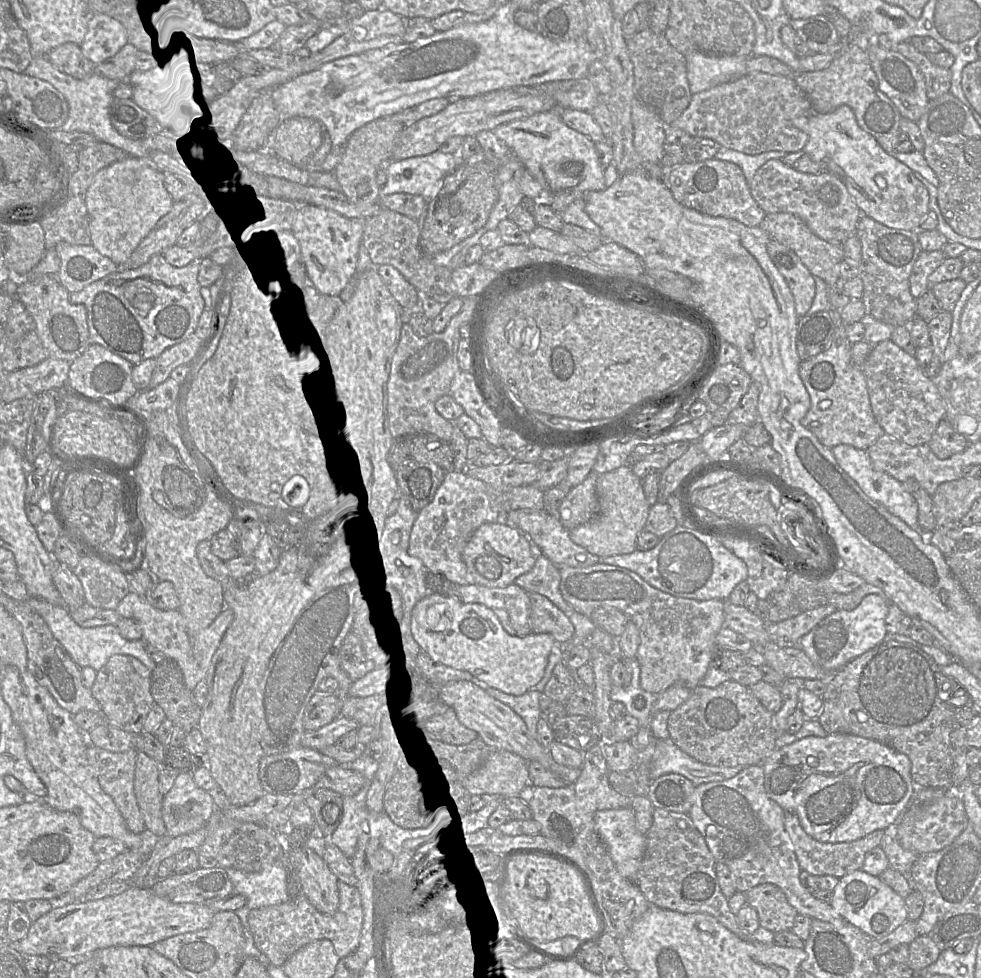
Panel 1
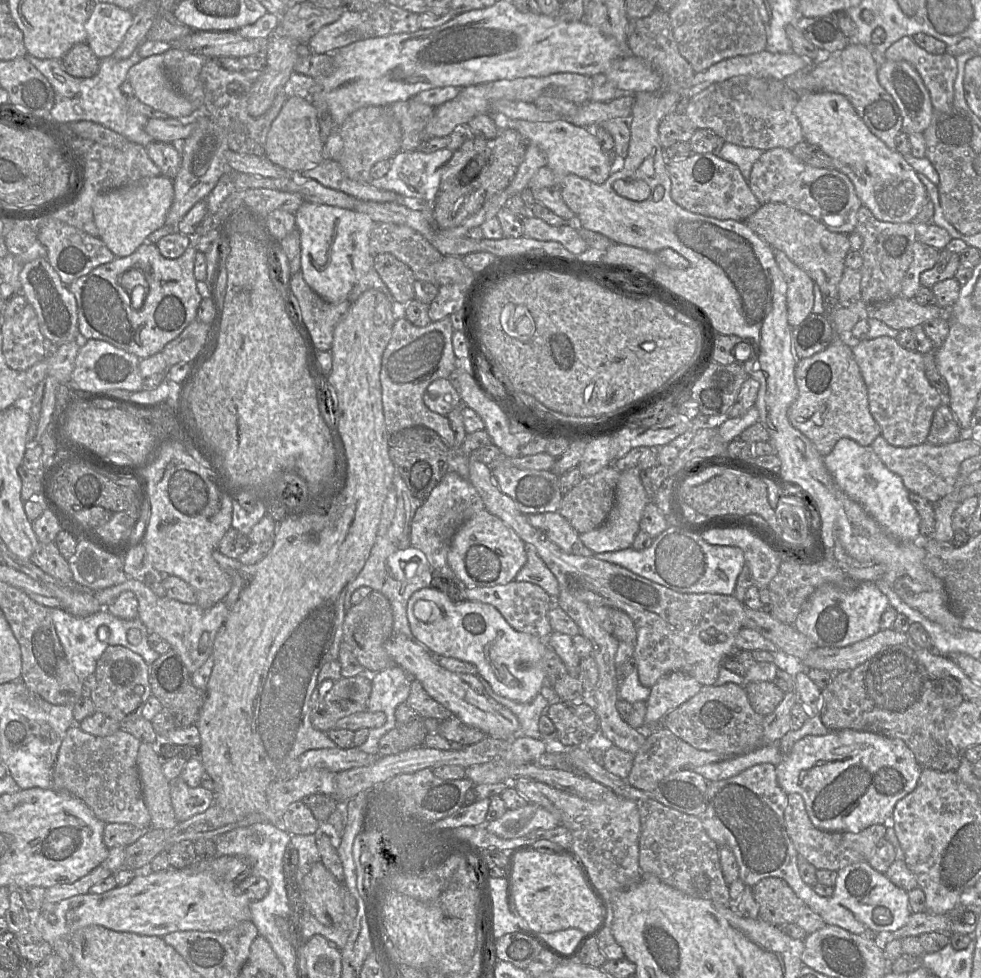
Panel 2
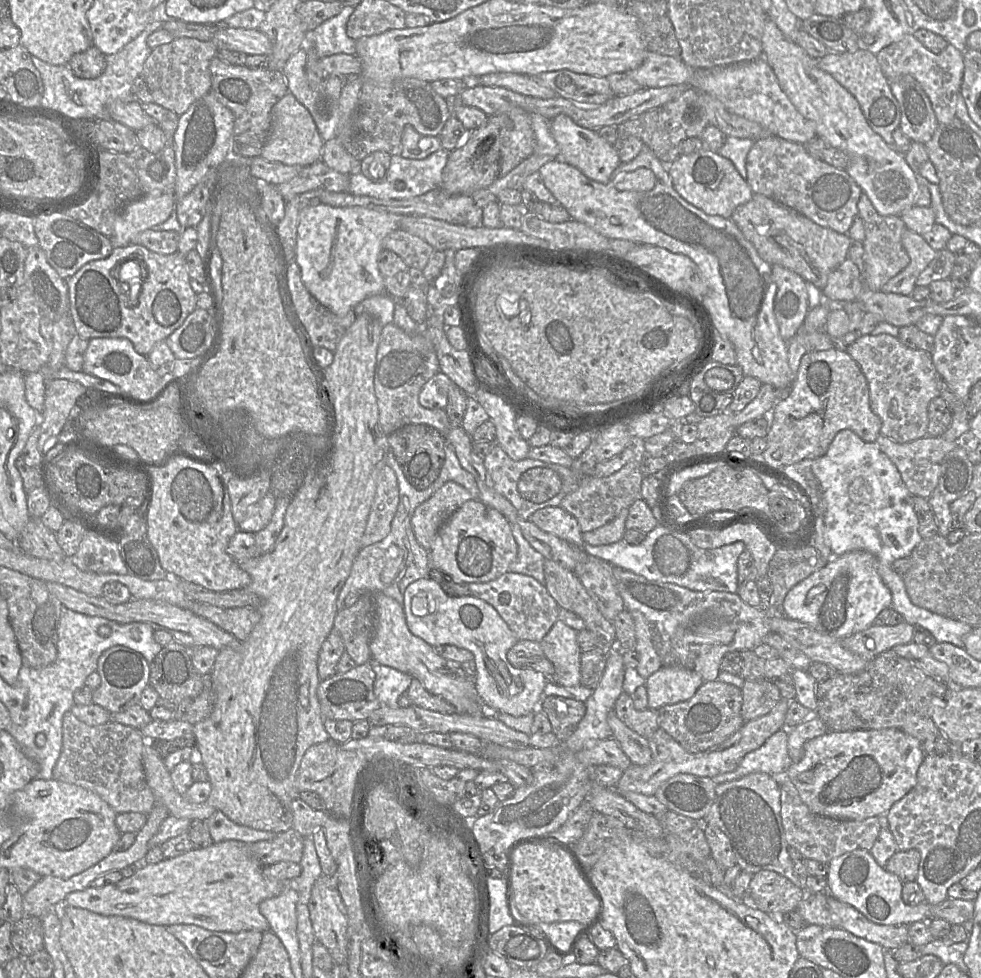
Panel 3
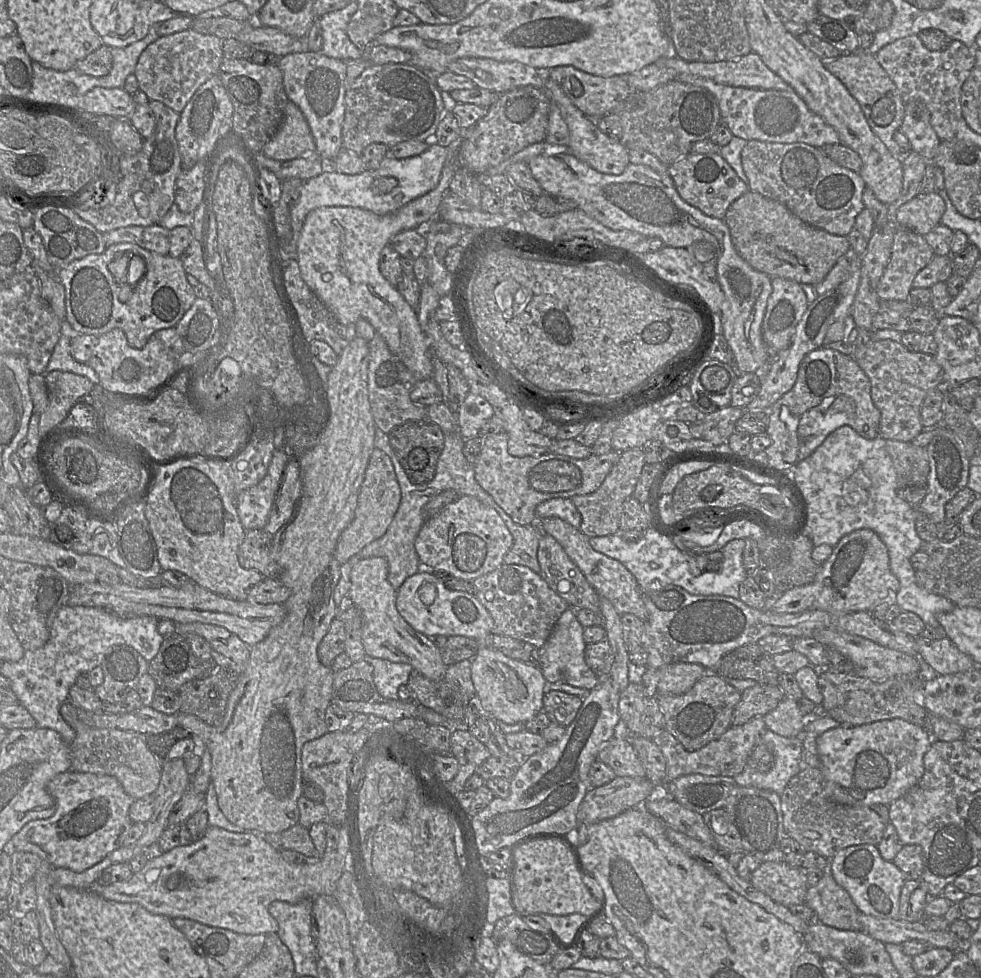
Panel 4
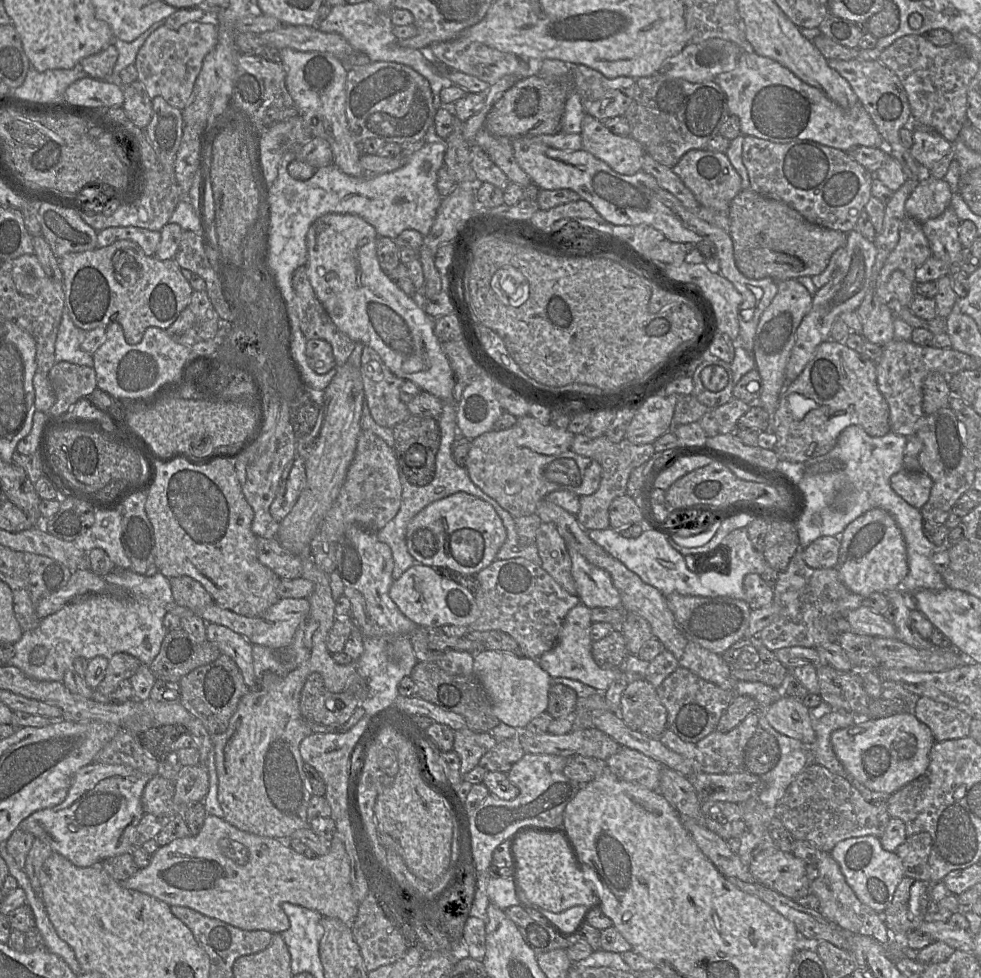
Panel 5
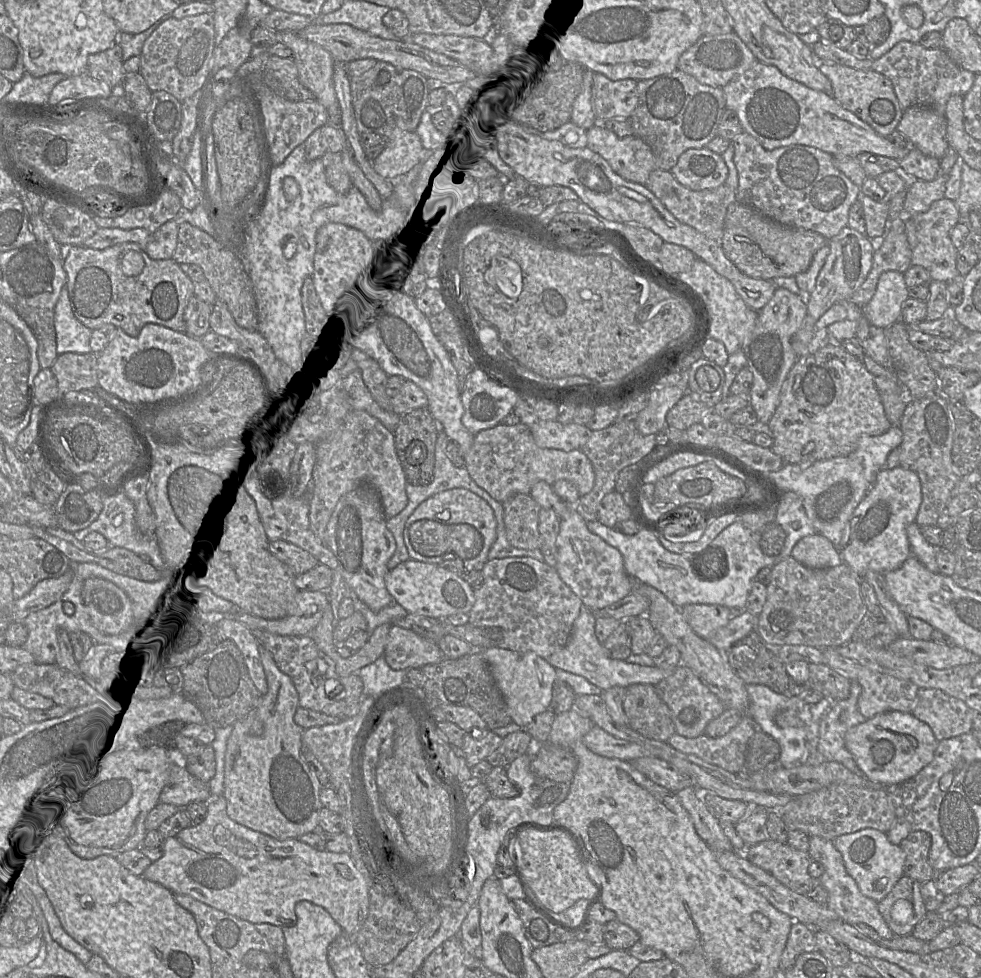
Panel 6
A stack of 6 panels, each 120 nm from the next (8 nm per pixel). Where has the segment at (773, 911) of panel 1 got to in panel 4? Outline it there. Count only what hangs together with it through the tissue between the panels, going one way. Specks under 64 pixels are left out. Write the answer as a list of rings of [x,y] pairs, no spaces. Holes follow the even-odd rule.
[[[785,861],[764,862],[752,873],[752,886],[769,896],[773,901],[786,907],[803,904],[808,889],[807,872],[802,868],[789,866]]]

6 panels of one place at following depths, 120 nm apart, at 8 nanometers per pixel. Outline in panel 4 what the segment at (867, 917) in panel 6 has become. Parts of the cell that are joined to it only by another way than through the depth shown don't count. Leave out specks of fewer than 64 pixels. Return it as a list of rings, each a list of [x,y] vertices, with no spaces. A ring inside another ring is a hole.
[[[830,861],[819,882],[808,887],[804,903],[815,912],[816,921],[840,930],[862,931],[860,911],[832,877]]]

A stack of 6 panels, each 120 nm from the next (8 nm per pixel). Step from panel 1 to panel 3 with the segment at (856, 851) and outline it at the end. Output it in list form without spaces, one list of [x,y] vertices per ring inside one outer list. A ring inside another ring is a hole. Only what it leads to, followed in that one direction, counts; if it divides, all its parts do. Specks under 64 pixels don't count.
[[[781,776],[779,783],[781,819],[786,841],[790,847],[797,849],[806,859],[829,863],[832,859],[856,849],[871,850],[881,831],[878,817],[856,821],[815,814],[801,800],[797,789],[790,780]]]

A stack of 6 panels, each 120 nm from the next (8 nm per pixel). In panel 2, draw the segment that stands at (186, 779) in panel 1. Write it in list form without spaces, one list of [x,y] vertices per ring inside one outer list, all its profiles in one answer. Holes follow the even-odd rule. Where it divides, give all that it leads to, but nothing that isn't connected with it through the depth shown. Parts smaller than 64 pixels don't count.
[[[180,777],[170,782],[170,797],[178,823],[206,811],[214,804],[213,791],[203,786],[191,788]]]

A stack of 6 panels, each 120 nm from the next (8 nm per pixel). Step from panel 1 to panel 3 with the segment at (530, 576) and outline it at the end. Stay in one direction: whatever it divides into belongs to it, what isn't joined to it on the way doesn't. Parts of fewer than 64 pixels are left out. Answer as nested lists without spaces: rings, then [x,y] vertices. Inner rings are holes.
[[[510,523],[512,535],[517,544],[516,559],[510,564],[508,571],[523,574],[534,578],[544,585],[544,562],[545,558],[531,547],[522,535],[519,524]]]

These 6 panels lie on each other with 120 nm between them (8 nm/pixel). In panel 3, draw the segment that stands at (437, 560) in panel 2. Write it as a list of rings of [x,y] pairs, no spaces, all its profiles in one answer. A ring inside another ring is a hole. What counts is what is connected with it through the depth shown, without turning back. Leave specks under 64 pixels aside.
[[[447,481],[429,499],[420,504],[413,513],[411,528],[418,543],[429,551],[439,528],[462,504],[471,499],[473,497],[466,488],[454,481]]]

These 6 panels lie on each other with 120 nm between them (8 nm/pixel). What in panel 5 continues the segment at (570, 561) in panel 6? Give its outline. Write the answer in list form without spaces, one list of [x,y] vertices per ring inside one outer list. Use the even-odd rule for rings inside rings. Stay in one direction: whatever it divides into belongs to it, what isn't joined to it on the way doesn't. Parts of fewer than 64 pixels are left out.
[[[567,550],[571,559],[571,574],[581,603],[589,609],[620,606],[621,598],[610,575],[590,564],[576,550]]]

